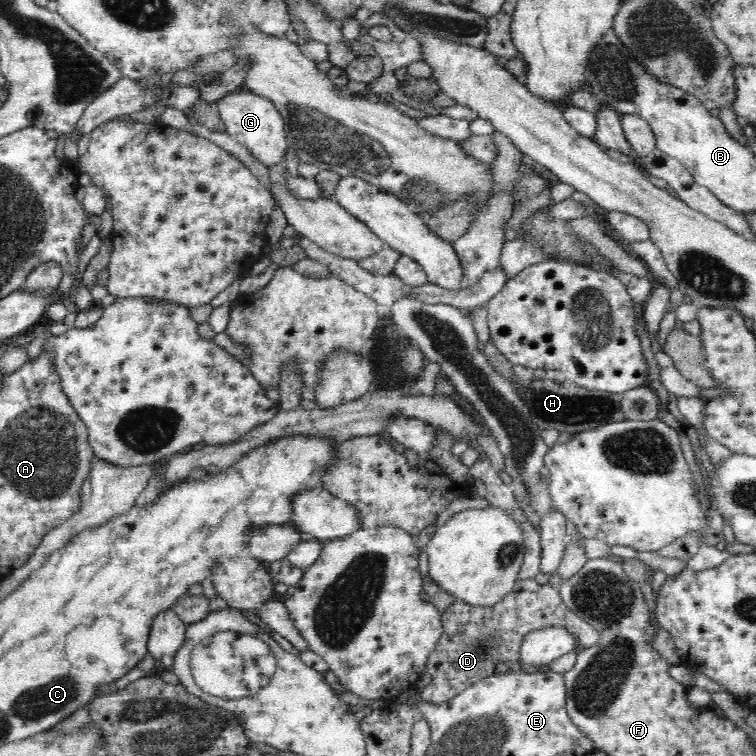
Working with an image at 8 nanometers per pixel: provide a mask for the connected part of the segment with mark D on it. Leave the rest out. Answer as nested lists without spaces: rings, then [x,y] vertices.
[[[520,578],[512,592],[492,605],[480,606],[455,599],[442,613],[441,623],[440,640],[437,640],[426,666],[432,681],[420,696],[432,704],[453,700],[484,677],[494,676],[499,662],[518,662],[522,638],[542,626],[560,624],[570,629],[582,649],[594,646],[602,638],[600,631],[565,605],[559,589],[549,584],[541,585],[536,579]]]

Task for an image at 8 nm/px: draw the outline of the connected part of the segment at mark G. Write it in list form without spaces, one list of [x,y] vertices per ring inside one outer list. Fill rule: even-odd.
[[[237,88],[217,101],[218,113],[224,121],[225,132],[240,146],[244,146],[249,154],[264,167],[278,167],[284,164],[284,154],[288,150],[287,131],[282,115],[264,97],[252,93],[250,90]]]

